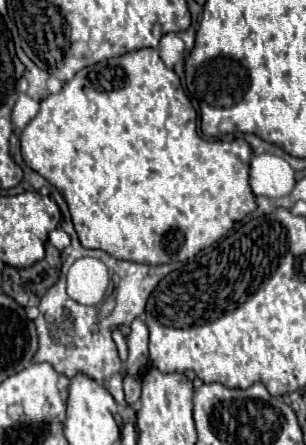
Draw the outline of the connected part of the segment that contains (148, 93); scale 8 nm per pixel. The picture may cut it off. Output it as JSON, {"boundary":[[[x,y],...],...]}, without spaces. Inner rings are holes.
{"boundary":[[[154,48],[132,50],[122,56],[82,68],[72,80],[68,80],[64,84],[64,88],[58,94],[48,94],[46,98],[42,98],[40,110],[30,120],[30,124],[24,128],[20,142],[22,142],[22,158],[24,158],[26,166],[36,170],[40,176],[44,176],[64,196],[64,200],[70,208],[70,216],[72,216],[74,230],[78,234],[80,244],[84,248],[100,248],[118,260],[130,260],[130,262],[140,262],[140,264],[184,262],[184,260],[196,256],[202,248],[206,248],[206,246],[214,244],[218,238],[222,238],[234,226],[234,222],[242,220],[246,214],[256,210],[254,194],[248,184],[250,158],[252,158],[252,150],[250,150],[248,142],[244,138],[236,138],[232,142],[202,140],[196,132],[196,110],[192,108],[190,100],[186,98],[180,78],[174,74],[174,70],[164,66],[164,62],[160,60],[160,56]]]}

